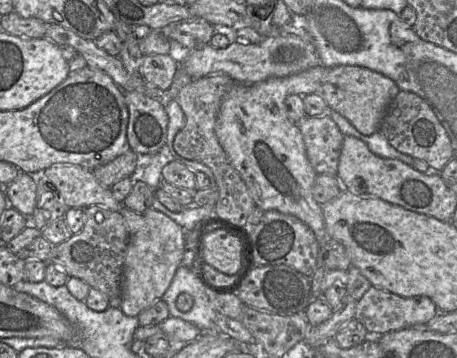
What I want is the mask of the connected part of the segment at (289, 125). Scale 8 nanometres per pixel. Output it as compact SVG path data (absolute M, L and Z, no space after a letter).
M319 65L298 74L269 78L259 83L236 83L221 103L215 132L220 145L246 183L256 206L263 211L277 210L283 214L295 216L312 229L321 246L329 237L322 205L313 197L313 185L317 173L307 158L301 131L287 116L285 99L292 94L317 94L333 111L349 120L360 133L370 136L380 129L389 104L400 91L398 85L385 75L364 67L350 65L335 67Z

